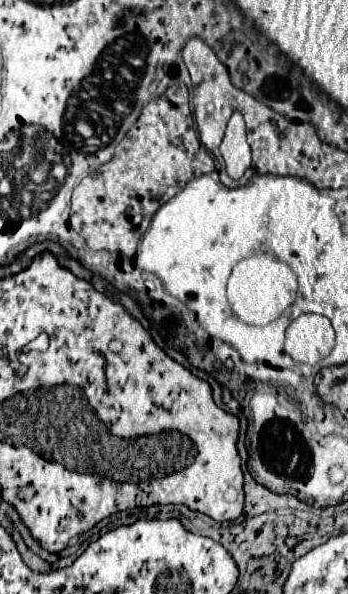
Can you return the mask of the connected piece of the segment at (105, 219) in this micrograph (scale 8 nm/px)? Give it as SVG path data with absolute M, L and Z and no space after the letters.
M178 81L170 85L164 95L152 99L116 147L112 161L102 165L98 173L82 179L80 187L74 189L70 225L84 237L90 249L118 251L132 257L158 207L172 199L190 179L214 171L214 161L194 129L186 97L188 89Z

